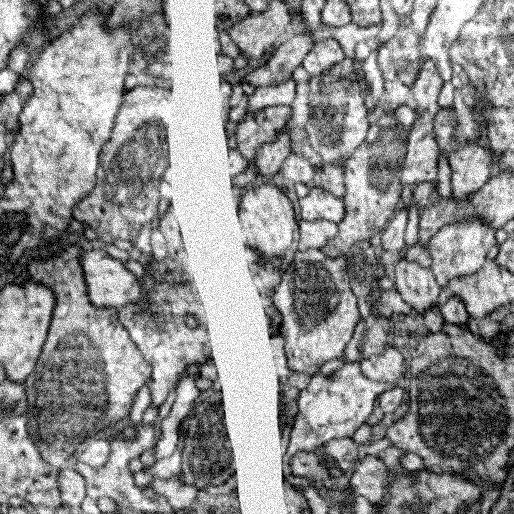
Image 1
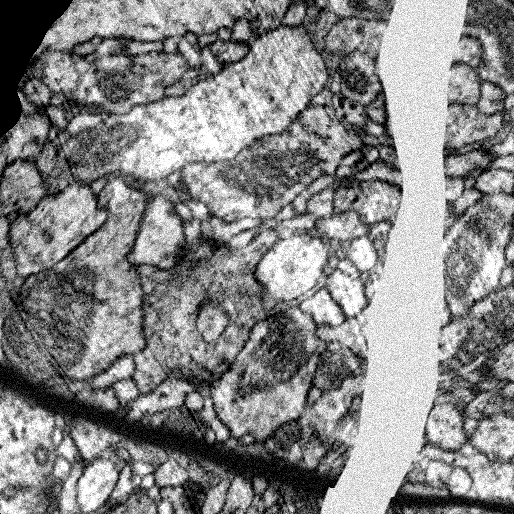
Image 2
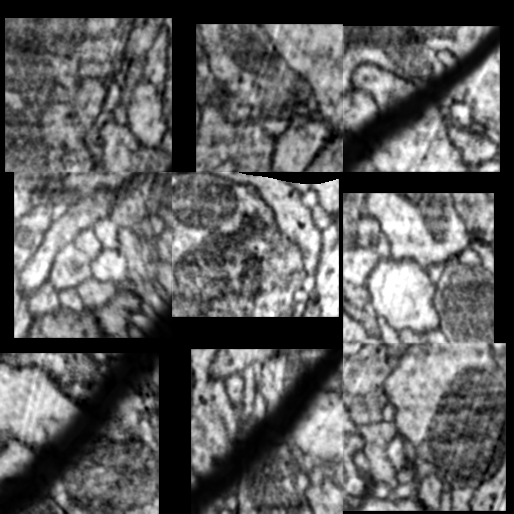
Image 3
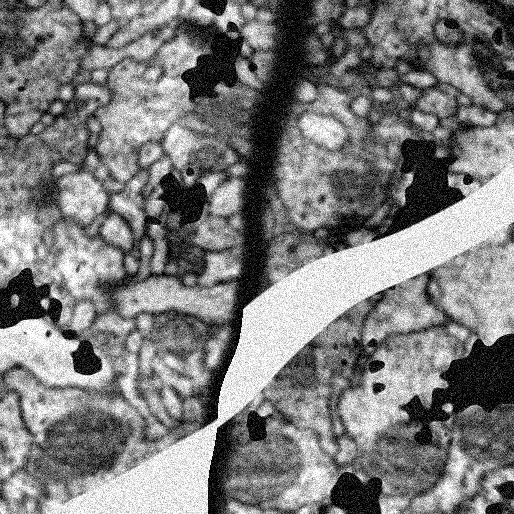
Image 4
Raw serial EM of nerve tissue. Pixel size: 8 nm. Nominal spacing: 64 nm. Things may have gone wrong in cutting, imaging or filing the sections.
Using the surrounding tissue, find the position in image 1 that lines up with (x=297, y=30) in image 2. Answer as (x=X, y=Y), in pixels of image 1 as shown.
(x=67, y=42)

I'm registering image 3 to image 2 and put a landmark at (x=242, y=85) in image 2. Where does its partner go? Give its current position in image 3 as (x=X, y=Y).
(x=434, y=152)

